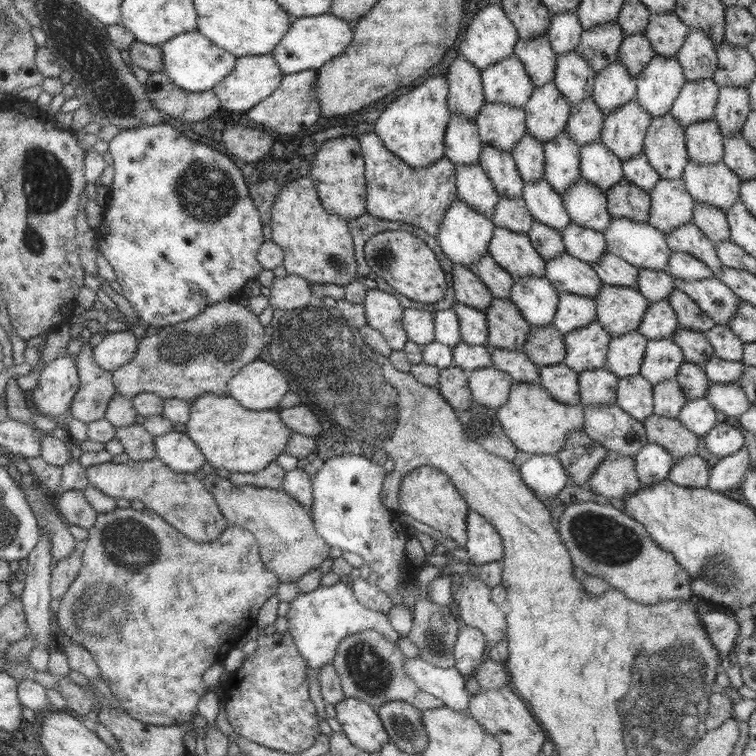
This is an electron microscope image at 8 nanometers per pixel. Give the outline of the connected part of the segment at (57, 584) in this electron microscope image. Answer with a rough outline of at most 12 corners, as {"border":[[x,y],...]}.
{"border":[[83,545],[52,569],[50,590],[61,599],[83,565]]}

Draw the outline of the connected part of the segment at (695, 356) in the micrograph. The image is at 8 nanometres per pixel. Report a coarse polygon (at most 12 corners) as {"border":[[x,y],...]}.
{"border":[[678,328],[672,339],[686,361],[715,356],[703,332]]}

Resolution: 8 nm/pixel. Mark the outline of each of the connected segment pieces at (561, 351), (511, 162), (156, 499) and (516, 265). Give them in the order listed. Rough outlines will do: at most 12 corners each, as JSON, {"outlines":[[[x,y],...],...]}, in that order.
{"outlines":[[[553,323],[531,327],[524,351],[540,367],[562,363],[565,336]],[[483,146],[479,164],[499,197],[523,197],[513,154]],[[158,457],[86,469],[194,542],[228,526],[203,482]],[[496,226],[488,251],[515,280],[545,276],[526,233]]]}

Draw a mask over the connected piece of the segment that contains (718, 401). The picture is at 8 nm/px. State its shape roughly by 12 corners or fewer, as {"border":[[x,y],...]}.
{"border":[[739,382],[710,383],[706,398],[727,416],[752,405]]}

